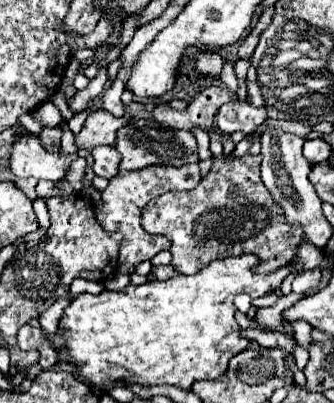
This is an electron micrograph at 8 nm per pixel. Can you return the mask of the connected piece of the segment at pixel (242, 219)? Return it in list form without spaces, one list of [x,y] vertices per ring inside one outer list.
[[[219,155],[213,157],[211,171],[201,183],[187,193],[165,193],[155,199],[151,199],[143,207],[141,215],[141,225],[147,233],[151,235],[163,235],[171,241],[171,267],[183,275],[193,275],[197,269],[203,269],[215,259],[225,259],[225,257],[237,257],[245,253],[257,255],[263,265],[263,273],[269,273],[271,269],[279,269],[295,259],[297,247],[303,243],[303,227],[289,223],[285,219],[283,207],[273,199],[273,195],[267,191],[267,187],[261,181],[259,175],[261,169],[261,155],[243,155],[243,157],[229,157],[229,155]]]

